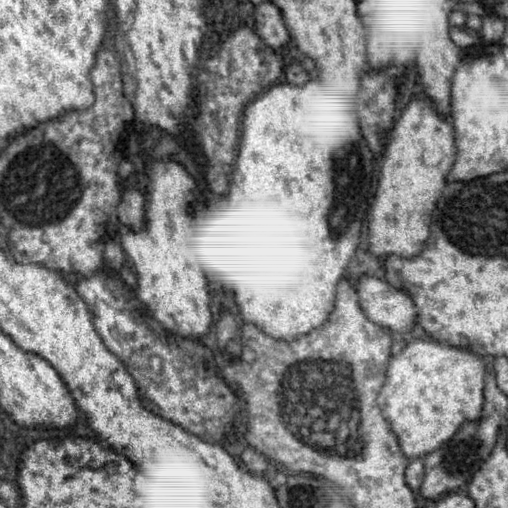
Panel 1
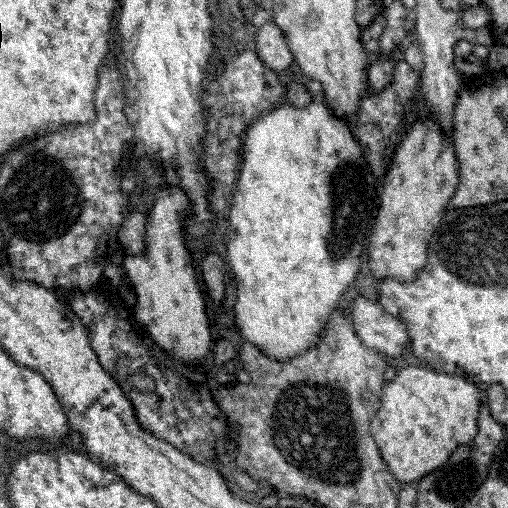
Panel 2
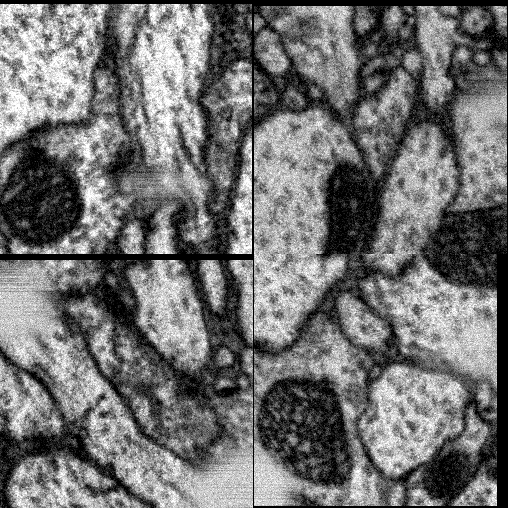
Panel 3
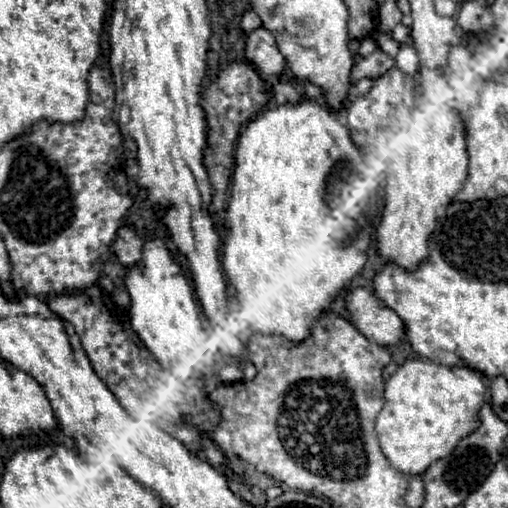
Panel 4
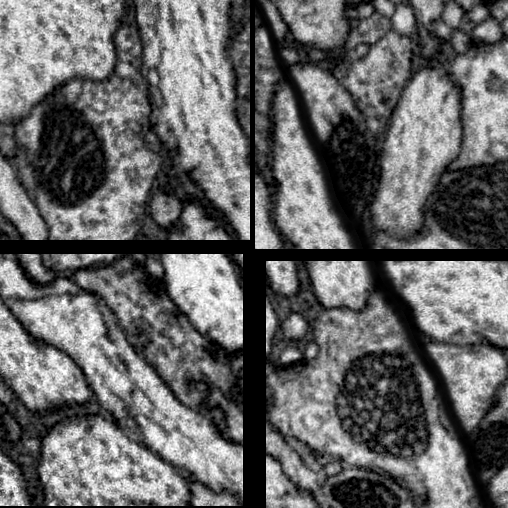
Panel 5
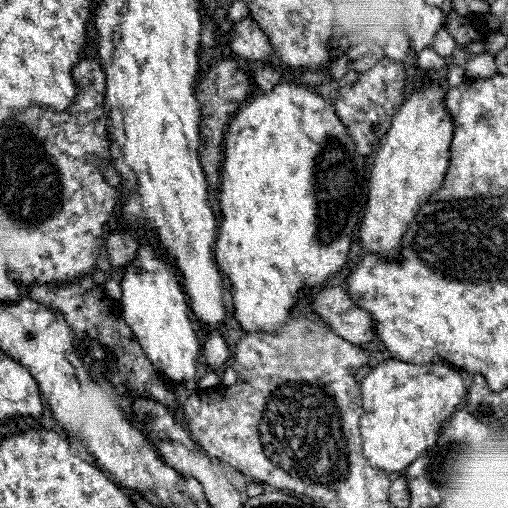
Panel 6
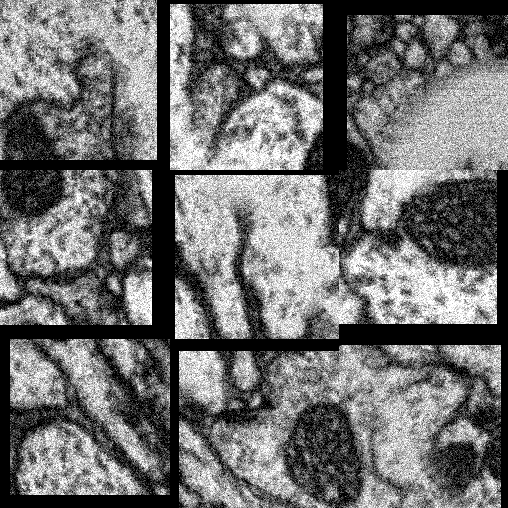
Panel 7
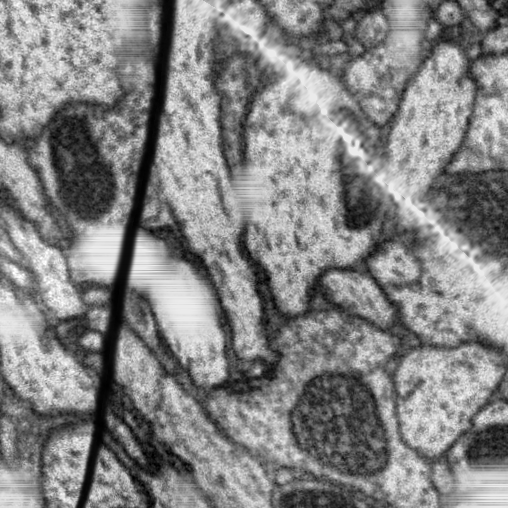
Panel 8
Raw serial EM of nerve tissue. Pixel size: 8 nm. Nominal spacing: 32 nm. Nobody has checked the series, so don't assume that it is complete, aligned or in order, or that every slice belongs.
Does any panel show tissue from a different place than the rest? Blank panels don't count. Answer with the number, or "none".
none

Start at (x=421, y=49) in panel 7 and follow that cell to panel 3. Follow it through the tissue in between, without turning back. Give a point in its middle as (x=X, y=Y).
(x=413, y=62)

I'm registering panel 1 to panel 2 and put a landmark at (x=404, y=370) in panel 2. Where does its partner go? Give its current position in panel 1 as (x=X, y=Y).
(x=408, y=344)

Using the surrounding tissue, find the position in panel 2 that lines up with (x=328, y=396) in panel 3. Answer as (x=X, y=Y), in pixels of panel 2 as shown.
(x=340, y=399)

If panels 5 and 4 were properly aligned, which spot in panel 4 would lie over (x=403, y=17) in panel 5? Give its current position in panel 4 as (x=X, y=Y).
(x=406, y=56)

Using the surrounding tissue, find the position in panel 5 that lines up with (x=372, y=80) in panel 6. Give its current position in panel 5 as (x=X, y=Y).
(x=381, y=52)

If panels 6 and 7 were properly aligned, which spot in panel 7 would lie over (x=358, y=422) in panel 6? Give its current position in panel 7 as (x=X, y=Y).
(x=370, y=438)

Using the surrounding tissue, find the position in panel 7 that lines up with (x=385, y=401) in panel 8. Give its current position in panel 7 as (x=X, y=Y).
(x=360, y=429)

